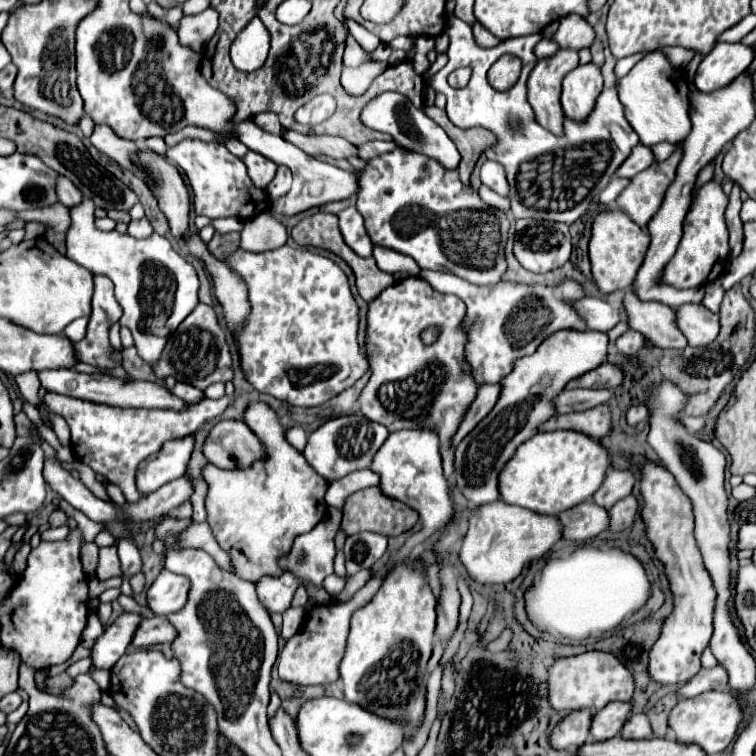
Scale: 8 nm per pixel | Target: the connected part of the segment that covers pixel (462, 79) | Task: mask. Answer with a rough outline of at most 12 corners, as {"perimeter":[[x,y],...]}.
{"perimeter":[[457,69],[449,75],[451,87],[463,87],[471,77],[469,69]]}

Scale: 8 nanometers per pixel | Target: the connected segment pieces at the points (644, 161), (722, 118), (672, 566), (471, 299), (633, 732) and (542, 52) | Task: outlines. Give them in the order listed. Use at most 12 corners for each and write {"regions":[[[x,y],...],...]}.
{"regions":[[[637,145],[619,167],[619,177],[633,177],[655,163],[653,151]],[[747,73],[715,93],[691,93],[693,129],[673,183],[649,221],[635,293],[669,307],[705,289],[661,283],[699,171],[755,119]],[[643,455],[641,519],[673,593],[649,675],[701,669],[717,593],[673,475]],[[419,277],[467,305],[477,383],[499,383],[559,329],[585,329],[557,287]],[[643,713],[629,715],[621,737],[649,739],[649,719]],[[541,39],[535,45],[537,59],[553,53],[559,45],[551,39]]]}

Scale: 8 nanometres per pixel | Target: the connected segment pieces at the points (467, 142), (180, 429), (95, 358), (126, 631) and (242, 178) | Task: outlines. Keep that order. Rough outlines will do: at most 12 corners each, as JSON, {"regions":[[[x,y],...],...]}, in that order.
{"regions":[[[427,109],[461,153],[461,181],[469,185],[475,161],[495,145],[493,133],[459,129],[443,109]],[[47,391],[77,461],[143,495],[137,465],[193,435],[229,397],[189,409],[123,409]],[[95,275],[87,337],[75,343],[83,363],[119,367],[109,327],[121,319],[113,283]],[[123,613],[91,647],[95,669],[111,669],[143,617]],[[185,139],[167,159],[197,215],[247,221],[269,209],[223,143]]]}

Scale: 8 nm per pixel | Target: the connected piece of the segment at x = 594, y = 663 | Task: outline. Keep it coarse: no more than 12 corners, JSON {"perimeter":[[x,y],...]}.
{"perimeter":[[603,651],[557,659],[557,711],[629,701],[633,677]]}

